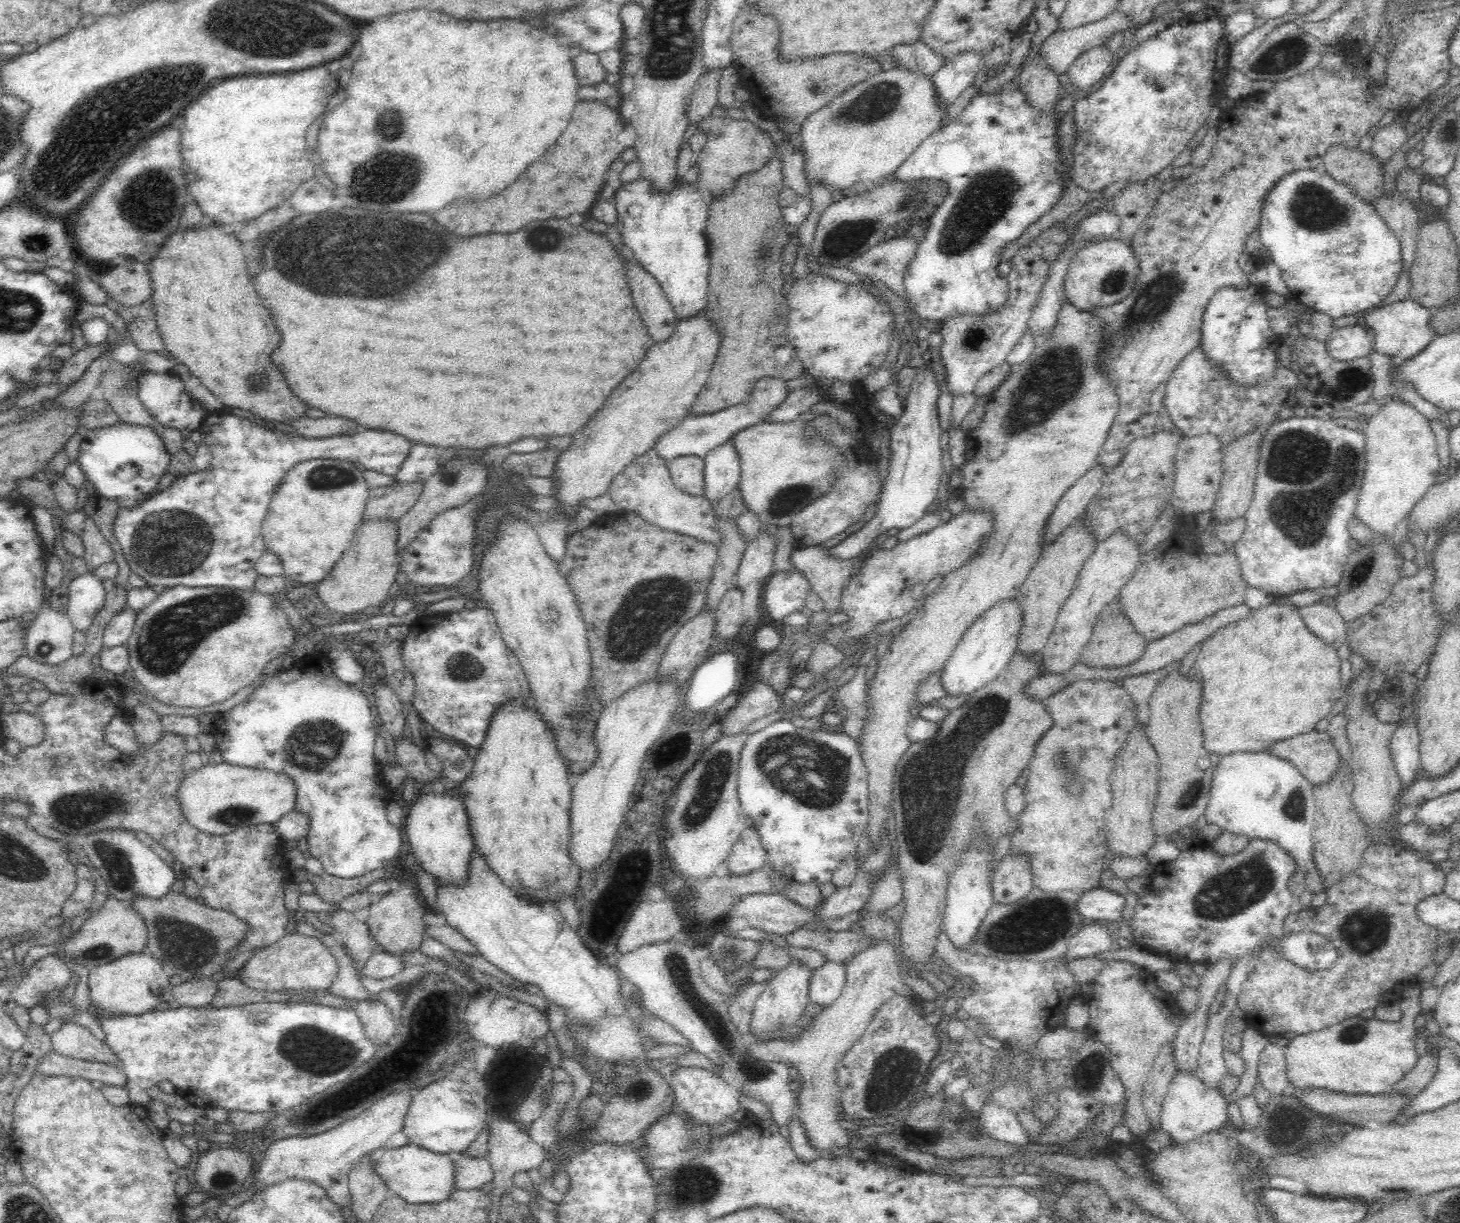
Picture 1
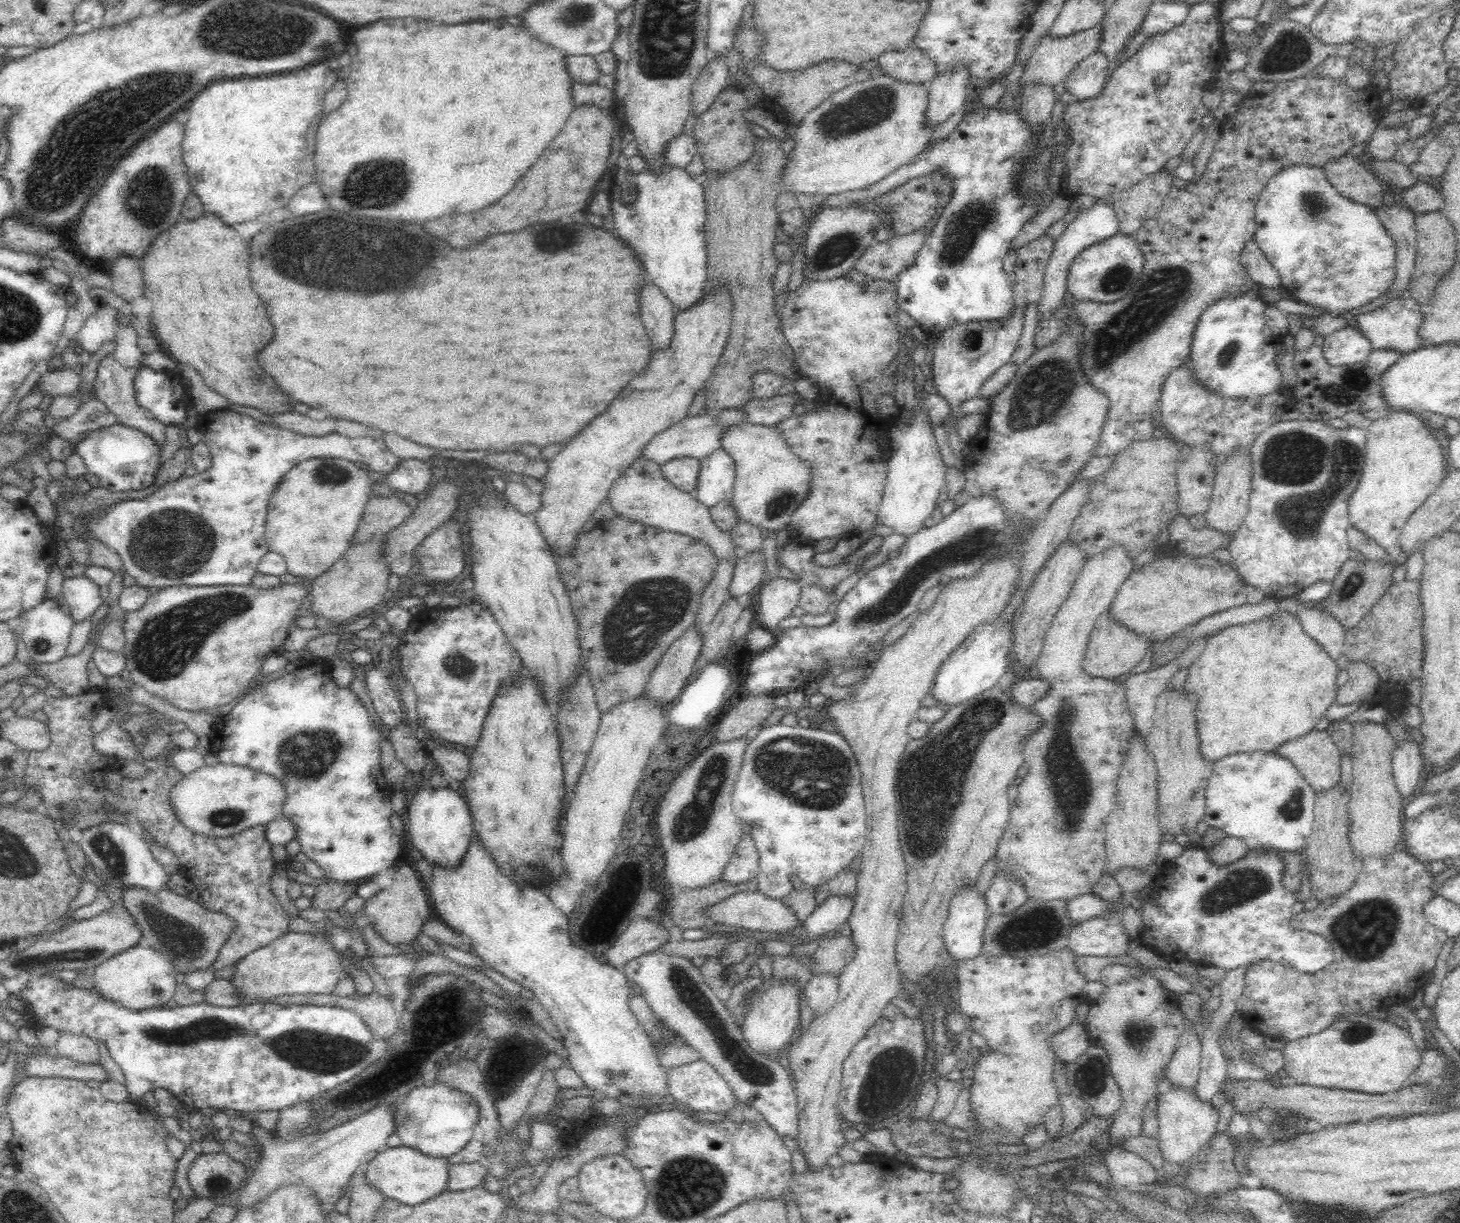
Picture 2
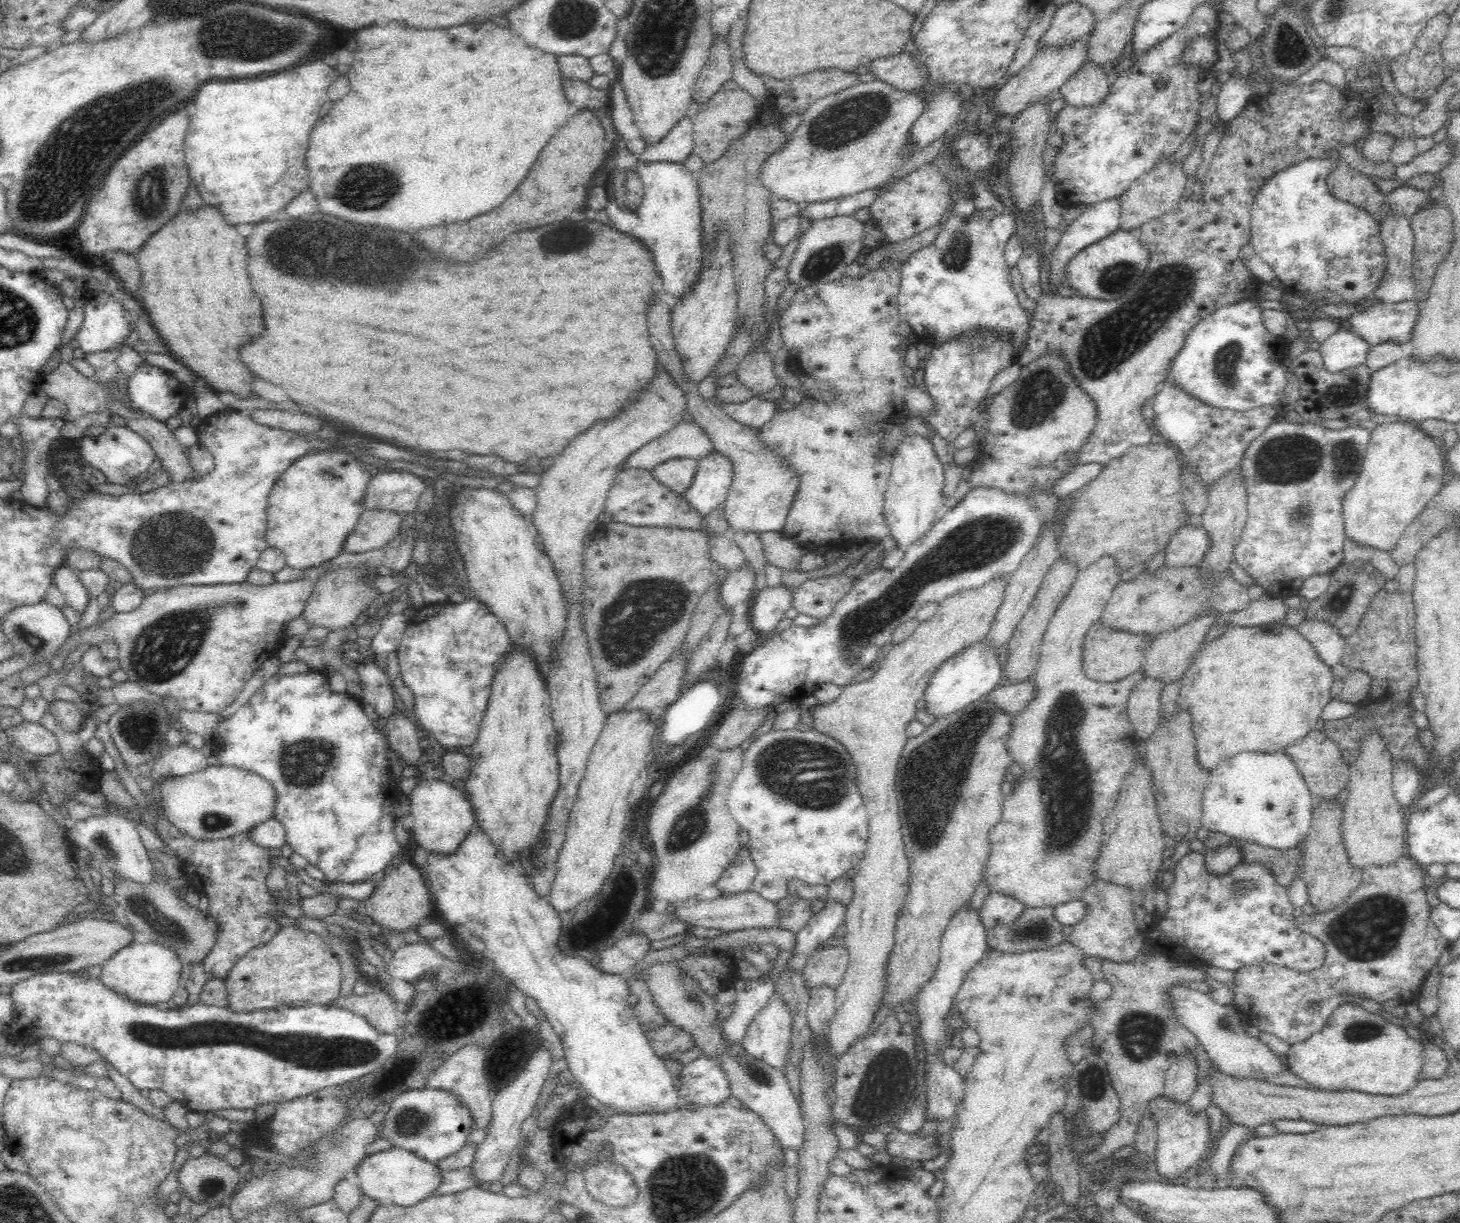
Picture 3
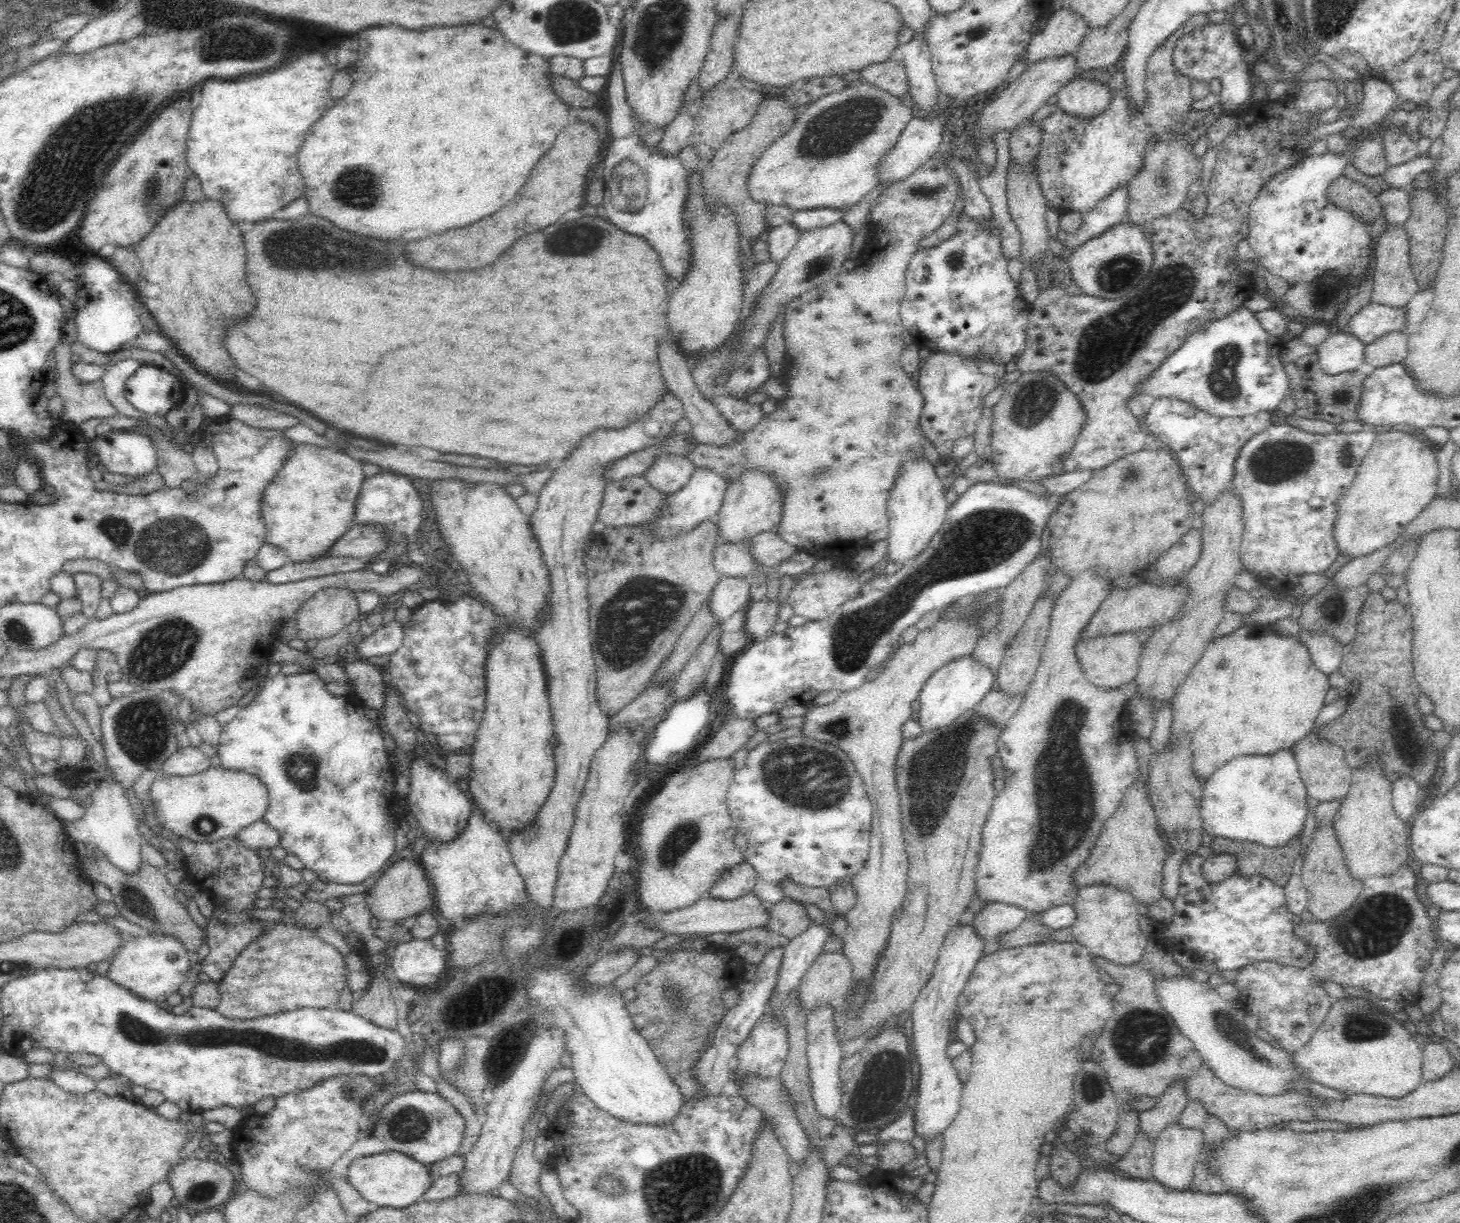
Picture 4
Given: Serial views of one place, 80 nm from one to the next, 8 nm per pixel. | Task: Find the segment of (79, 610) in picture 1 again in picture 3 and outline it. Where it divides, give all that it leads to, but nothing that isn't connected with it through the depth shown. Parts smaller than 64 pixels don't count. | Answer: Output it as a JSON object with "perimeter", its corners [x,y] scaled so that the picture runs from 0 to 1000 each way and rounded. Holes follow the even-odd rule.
{"perimeter":[[[42,463],[38,466],[36,476],[45,491],[45,495],[49,496],[51,499],[56,500],[61,491],[61,486],[57,475],[53,473],[53,468],[51,468],[47,463]]]}

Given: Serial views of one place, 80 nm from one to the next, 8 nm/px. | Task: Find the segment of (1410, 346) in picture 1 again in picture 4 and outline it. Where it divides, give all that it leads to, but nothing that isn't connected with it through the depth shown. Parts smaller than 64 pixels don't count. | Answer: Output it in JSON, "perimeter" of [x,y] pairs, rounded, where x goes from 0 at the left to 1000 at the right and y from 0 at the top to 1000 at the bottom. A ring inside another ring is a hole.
{"perimeter":[[[938,248],[926,258],[925,274],[934,281],[947,276],[951,271],[960,271],[963,268],[963,251],[955,252],[945,248]]]}

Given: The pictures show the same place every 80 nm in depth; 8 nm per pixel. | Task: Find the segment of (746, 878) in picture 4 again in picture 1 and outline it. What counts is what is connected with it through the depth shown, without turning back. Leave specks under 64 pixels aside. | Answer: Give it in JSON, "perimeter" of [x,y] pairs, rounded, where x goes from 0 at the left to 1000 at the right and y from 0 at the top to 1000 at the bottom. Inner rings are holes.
{"perimeter":[[[517,675],[508,679],[497,705],[500,715],[511,715],[524,707],[524,695]]]}

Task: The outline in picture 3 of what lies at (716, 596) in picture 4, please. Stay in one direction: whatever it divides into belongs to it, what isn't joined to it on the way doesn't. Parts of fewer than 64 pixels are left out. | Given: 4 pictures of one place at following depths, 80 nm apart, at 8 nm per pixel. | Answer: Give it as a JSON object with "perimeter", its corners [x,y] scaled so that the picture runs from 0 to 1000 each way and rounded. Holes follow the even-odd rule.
{"perimeter":[[[512,460],[505,466],[499,467],[492,482],[495,499],[502,499],[505,492],[516,488],[517,471],[516,466],[513,464]]]}

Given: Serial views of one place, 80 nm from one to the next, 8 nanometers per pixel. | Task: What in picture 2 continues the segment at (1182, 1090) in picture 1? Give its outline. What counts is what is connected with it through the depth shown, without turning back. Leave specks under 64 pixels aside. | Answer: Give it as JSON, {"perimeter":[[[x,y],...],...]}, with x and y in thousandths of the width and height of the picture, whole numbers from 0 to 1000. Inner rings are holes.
{"perimeter":[[[804,888],[799,890],[792,898],[792,915],[794,917],[793,937],[796,942],[797,950],[811,952],[815,948],[827,932],[833,926],[834,908],[830,905],[829,899],[823,901],[818,890]]]}

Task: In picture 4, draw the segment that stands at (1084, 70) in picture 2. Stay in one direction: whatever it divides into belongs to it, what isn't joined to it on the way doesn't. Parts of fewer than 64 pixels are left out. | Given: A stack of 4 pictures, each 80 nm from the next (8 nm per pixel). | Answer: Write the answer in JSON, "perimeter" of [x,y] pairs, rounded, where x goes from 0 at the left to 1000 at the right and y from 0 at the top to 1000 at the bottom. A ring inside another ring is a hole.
{"perimeter":[[[737,62],[724,75],[724,78],[725,89],[727,92],[740,96],[749,96],[759,88],[761,74],[759,69]]]}

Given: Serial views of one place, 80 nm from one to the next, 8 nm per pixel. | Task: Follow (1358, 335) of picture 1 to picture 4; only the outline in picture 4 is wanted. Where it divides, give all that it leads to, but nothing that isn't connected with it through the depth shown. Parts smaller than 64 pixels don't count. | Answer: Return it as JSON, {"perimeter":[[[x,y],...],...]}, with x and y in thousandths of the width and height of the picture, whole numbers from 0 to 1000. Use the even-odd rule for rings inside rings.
{"perimeter":[[[916,271],[903,281],[902,290],[908,306],[919,306],[931,301],[935,294],[934,285],[930,276]]]}

